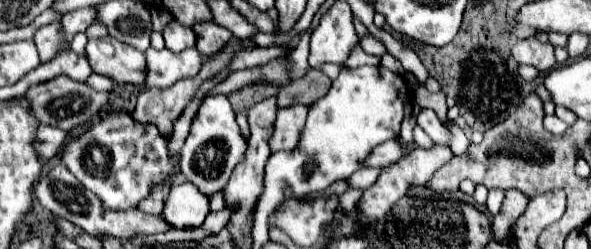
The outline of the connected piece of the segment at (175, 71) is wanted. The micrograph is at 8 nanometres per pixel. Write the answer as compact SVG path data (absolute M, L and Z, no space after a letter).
M196 48L182 50L180 54L170 52L170 50L146 50L148 58L148 76L146 84L156 86L156 88L168 88L174 82L182 78L192 78L202 70L204 58Z

